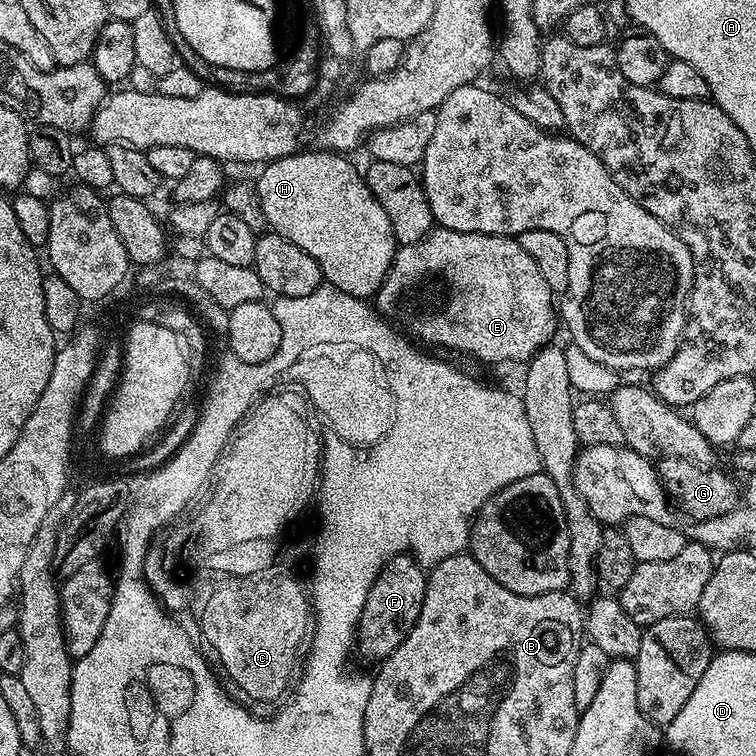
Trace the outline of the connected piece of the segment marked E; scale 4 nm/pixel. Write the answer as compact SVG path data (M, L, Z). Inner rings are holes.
M439 226L433 227L426 238L397 247L396 257L376 292L374 304L379 315L399 326L421 345L449 348L452 352L473 356L484 364L523 365L541 348L553 343L556 324L558 328L554 293L546 286L546 278L542 278L534 258L522 250L519 239L459 232Z

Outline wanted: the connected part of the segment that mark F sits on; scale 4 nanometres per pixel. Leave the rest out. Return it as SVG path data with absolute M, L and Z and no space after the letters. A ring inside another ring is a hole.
M405 554L389 560L380 569L374 586L370 586L360 624L356 628L354 644L358 652L373 662L385 660L390 654L394 654L394 650L398 650L398 646L410 634L414 622L418 622L427 585L425 569L415 556Z

